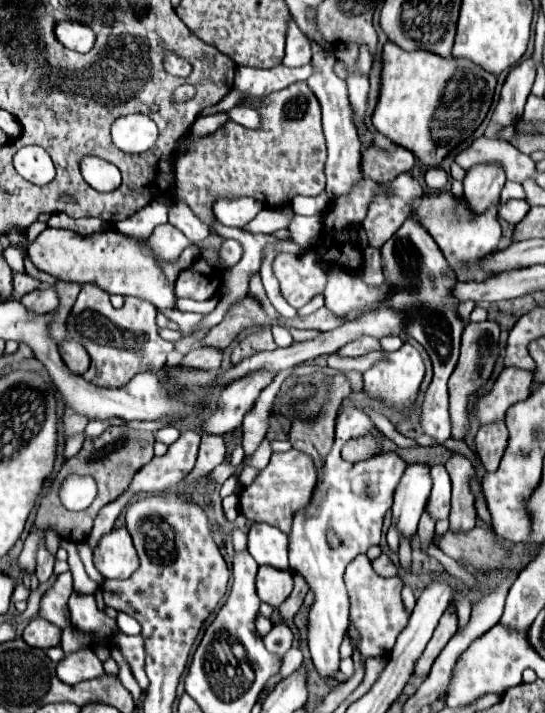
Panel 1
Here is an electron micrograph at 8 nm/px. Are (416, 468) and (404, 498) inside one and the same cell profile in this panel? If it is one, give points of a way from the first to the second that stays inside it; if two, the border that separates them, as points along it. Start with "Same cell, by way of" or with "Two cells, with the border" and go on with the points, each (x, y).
Same cell, by way of (414, 484)

